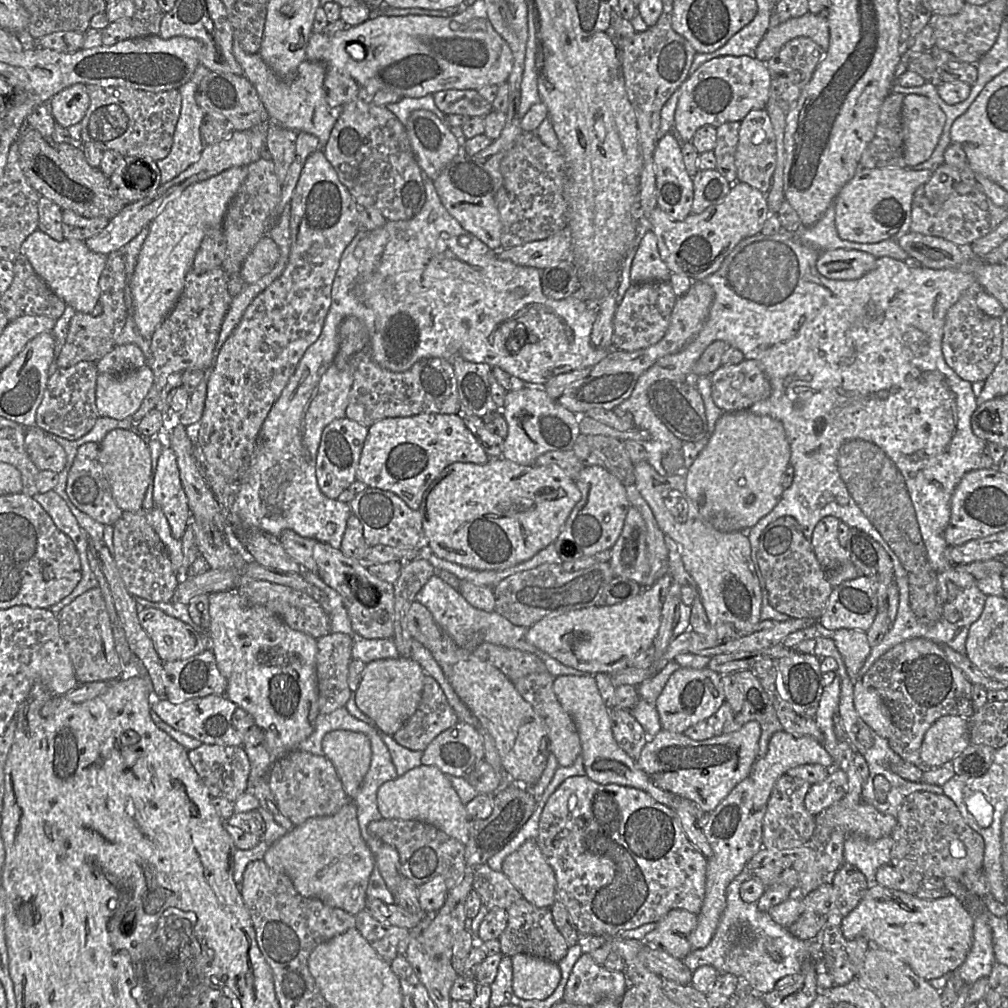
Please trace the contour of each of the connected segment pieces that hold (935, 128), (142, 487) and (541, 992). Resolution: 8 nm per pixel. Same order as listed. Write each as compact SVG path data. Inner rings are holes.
M919 94L906 95L902 103L903 163L906 167L920 164L932 155L943 132L946 115L928 97Z
M114 429L100 445L99 462L111 486L112 496L123 512L138 512L150 485L152 463L148 444L132 431Z
M523 953L511 960L513 993L521 999L544 1000L561 980L561 970L555 962Z

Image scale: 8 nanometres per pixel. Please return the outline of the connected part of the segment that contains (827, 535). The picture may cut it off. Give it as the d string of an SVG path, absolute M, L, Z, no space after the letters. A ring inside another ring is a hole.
M834 516L821 519L816 525L810 540L815 556L824 571L834 569L849 561L849 552L842 547L838 539L838 528L841 521Z

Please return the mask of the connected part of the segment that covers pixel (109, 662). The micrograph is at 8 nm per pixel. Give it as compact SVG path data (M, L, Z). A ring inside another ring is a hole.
M99 587L92 588L63 607L56 618L60 635L80 684L115 681L125 675L126 667L115 649L110 616Z

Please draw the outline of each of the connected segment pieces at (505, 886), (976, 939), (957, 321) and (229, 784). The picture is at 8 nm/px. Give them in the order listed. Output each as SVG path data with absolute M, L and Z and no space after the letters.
M487 864L475 868L472 890L479 895L481 904L489 910L494 908L507 910L523 898L502 871L494 871Z
M982 905L982 911L977 912L974 919L972 946L964 963L954 972L930 980L929 983L933 988L941 991L952 974L959 975L967 986L974 984L980 978L988 977L996 959L992 932L985 911L986 908Z
M963 294L947 311L942 337L942 353L948 366L968 382L985 380L1001 358L1002 330L1000 318L994 318L979 309L974 295Z
M202 743L201 746L188 751L188 758L211 797L222 797L234 802L247 790L251 766L243 746Z

